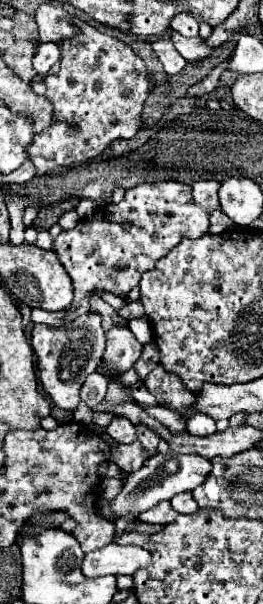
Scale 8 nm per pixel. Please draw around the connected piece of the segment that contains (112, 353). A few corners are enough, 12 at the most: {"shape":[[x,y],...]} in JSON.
{"shape":[[128,327],[106,333],[102,361],[126,373],[142,355],[142,343]]}

